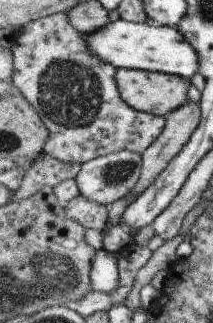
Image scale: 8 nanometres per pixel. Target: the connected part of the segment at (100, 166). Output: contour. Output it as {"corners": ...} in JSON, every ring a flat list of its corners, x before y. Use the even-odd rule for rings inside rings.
{"corners":[[132,151,112,153,84,163,81,171,79,171,79,175,75,177,75,181,79,185,80,194,85,199,109,207,111,203,125,197,127,193,131,193,137,187,137,183,141,179,141,172,143,171,142,163,142,156]]}

